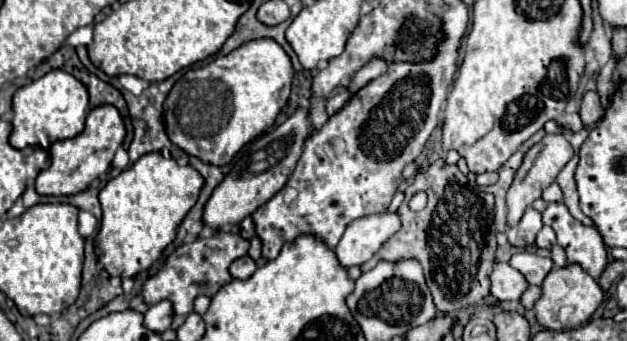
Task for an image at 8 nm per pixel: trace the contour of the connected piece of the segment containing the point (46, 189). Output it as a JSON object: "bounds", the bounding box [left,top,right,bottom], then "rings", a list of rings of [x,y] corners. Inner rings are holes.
{"bounds":[35,105,125,197],"rings":[[[113,105],[91,109],[85,121],[85,129],[77,137],[55,141],[51,145],[49,149],[51,165],[43,169],[35,179],[35,191],[39,195],[55,195],[55,197],[75,195],[79,191],[85,191],[91,185],[91,181],[101,177],[111,167],[113,155],[117,147],[123,143],[123,139],[125,139],[125,125],[119,111]]]}

